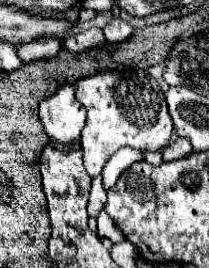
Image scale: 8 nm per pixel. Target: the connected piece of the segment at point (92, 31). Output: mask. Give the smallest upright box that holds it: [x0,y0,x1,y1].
[63,28,105,54]

